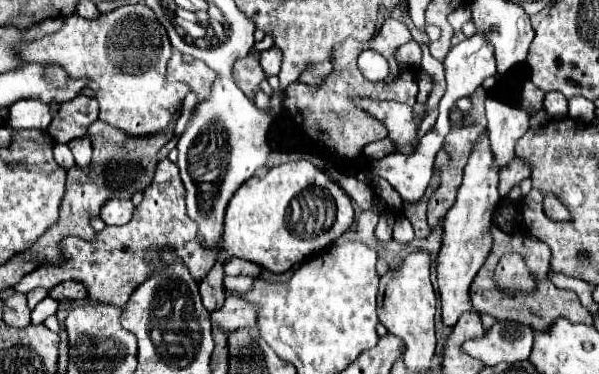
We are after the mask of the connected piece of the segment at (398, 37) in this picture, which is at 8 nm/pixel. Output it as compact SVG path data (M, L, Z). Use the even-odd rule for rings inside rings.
M386 20L378 32L376 38L368 42L344 42L336 44L332 48L332 66L334 70L326 78L324 86L314 88L306 84L292 82L286 92L284 92L284 102L286 106L292 106L292 110L298 112L288 112L294 122L314 140L318 140L324 134L324 146L334 148L342 156L360 156L362 148L374 140L382 140L388 136L388 128L372 118L366 110L360 110L356 106L356 98L376 98L376 100L394 100L402 102L408 106L416 104L416 94L418 94L418 74L402 74L408 66L396 60L396 50L410 42L412 34L406 28L406 24L398 20ZM356 48L366 48L366 50L376 50L378 54L384 54L384 58L390 64L390 74L382 82L370 82L360 76L360 70L356 68Z

